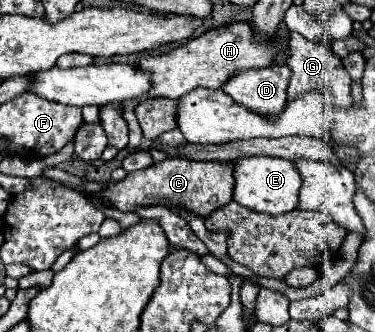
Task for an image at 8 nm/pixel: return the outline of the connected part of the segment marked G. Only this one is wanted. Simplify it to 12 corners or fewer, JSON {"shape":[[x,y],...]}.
{"shape":[[291,32],[287,100],[319,90],[349,108],[351,78],[329,46]]}

